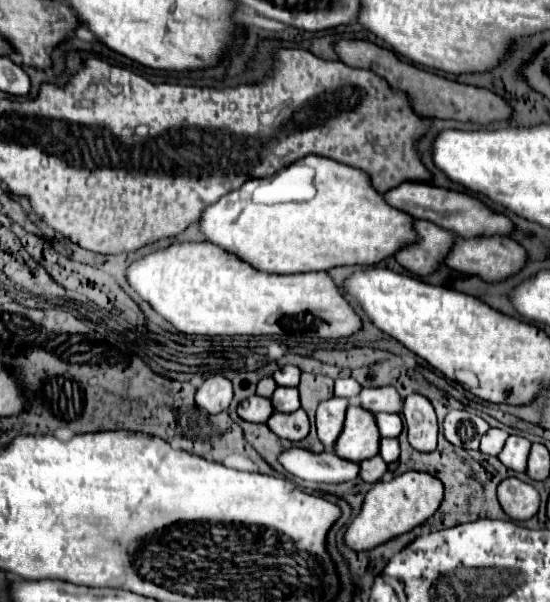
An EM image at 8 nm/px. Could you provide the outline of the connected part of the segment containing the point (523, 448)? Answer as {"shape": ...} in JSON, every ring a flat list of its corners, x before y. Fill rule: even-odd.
{"shape":[[509,436,501,454,499,454,499,460,515,470,515,472,525,472,527,468,527,456,529,456,529,450,531,450,531,442,523,436]]}

